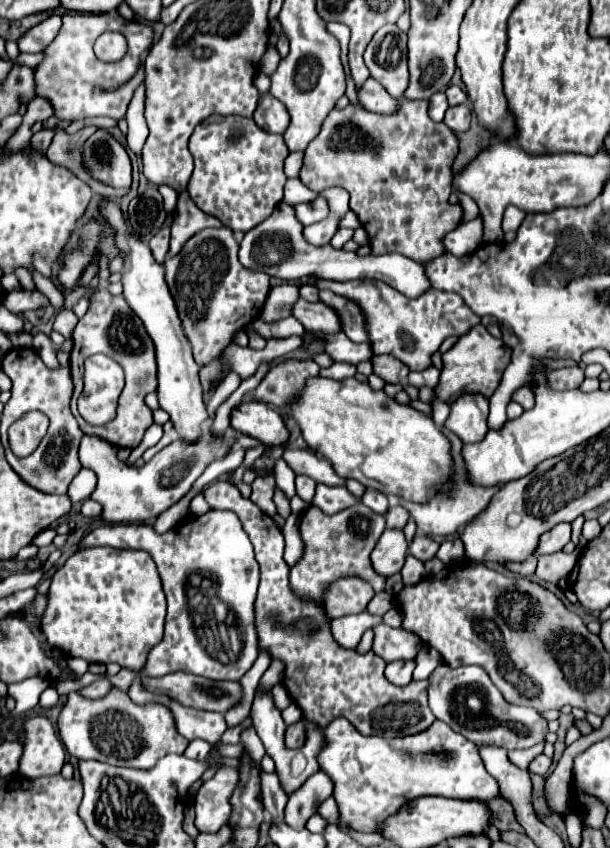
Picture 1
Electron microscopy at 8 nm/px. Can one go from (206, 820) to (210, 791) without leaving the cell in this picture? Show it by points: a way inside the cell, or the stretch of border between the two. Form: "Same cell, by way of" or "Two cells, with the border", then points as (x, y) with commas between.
Same cell, by way of (207, 806)

